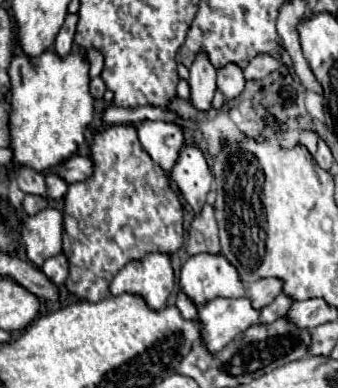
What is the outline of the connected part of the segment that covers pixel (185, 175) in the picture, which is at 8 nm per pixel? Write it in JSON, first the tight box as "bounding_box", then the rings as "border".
{"bounding_box":[169,145,213,215],"border":[[[185,145],[173,169],[169,171],[169,177],[179,187],[187,203],[193,207],[193,213],[199,215],[201,207],[205,205],[205,195],[209,193],[213,183],[213,175],[203,153],[193,145]]]}

